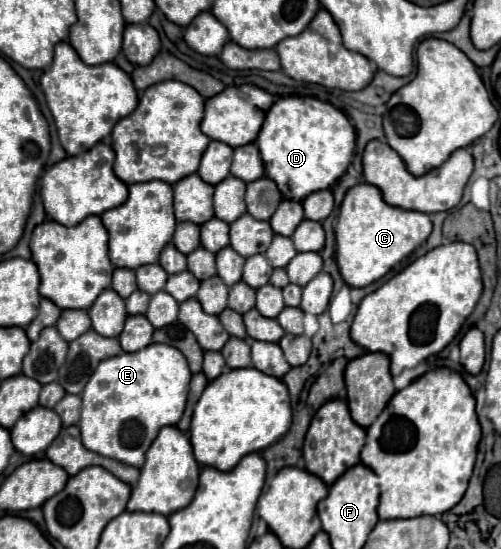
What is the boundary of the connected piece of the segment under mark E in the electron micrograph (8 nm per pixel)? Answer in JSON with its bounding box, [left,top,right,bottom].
[78,343,192,467]

